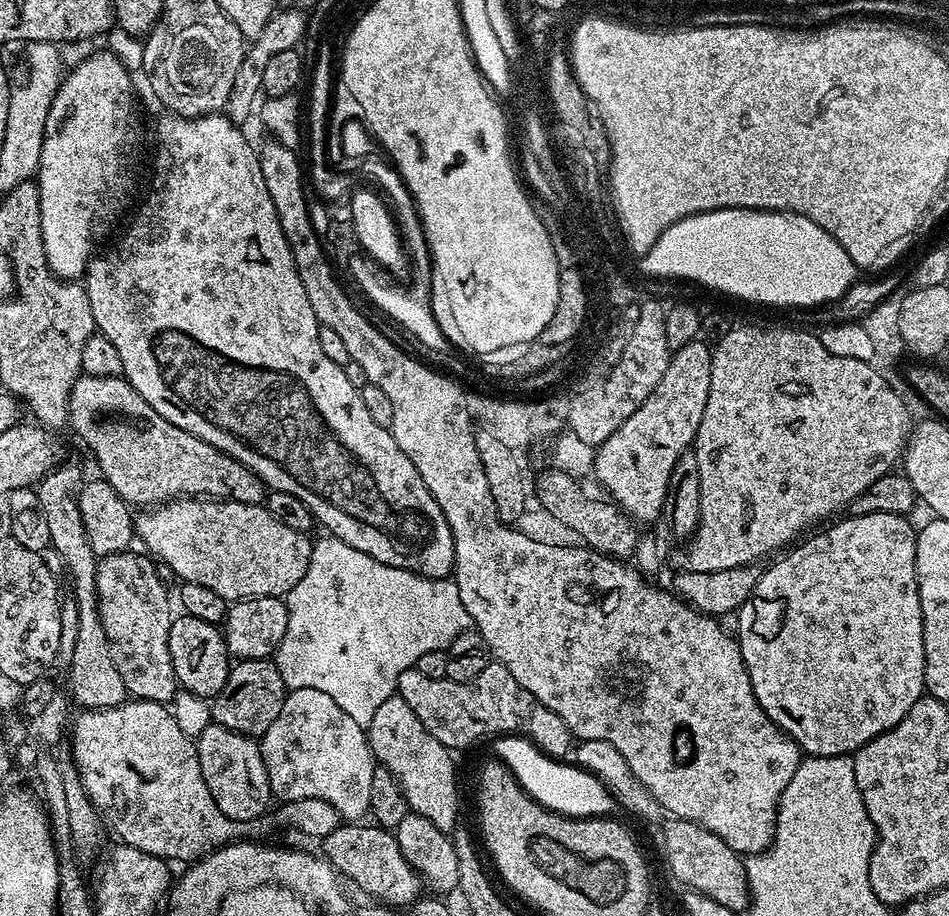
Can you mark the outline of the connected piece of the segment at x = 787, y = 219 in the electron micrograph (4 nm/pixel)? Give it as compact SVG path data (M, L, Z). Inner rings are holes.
M719 208L717 212L700 212L674 222L639 260L648 276L689 280L772 308L831 305L858 280L858 269L850 254L829 232L804 216L751 208ZM716 248L720 256L716 256Z

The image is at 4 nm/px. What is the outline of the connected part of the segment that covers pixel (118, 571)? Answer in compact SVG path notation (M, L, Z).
M129 550L110 554L97 563L100 617L110 644L110 658L114 658L122 682L126 682L129 697L167 705L178 692L174 662L170 662L170 626L174 611L168 601L169 585L158 578L155 563L144 556Z

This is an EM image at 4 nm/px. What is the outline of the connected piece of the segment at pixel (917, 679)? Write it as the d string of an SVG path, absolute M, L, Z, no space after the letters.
M870 513L861 516L848 514L844 518L845 520L840 520L837 524L829 523L827 525L829 528L817 536L809 535L807 537L809 540L805 544L797 543L788 550L793 552L785 551L783 553L785 556L781 560L774 561L768 569L765 567L761 571L760 581L757 582L752 596L738 609L738 617L740 616L738 643L742 658L746 662L746 670L750 674L750 682L754 686L754 694L764 713L799 744L801 753L810 756L846 756L856 753L859 748L866 746L866 742L878 738L878 734L898 726L898 722L906 718L906 710L910 710L910 706L914 706L914 702L918 702L926 692L922 606L916 577L918 533L911 528L907 515L898 513Z

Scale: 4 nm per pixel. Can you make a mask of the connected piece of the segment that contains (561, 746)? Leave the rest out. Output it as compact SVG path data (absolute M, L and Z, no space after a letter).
M495 662L488 664L486 670L482 670L482 674L478 674L478 678L471 684L454 682L447 678L426 678L426 674L422 674L416 668L407 668L402 670L398 678L396 692L404 699L406 706L410 706L414 714L418 714L418 722L422 722L422 726L426 726L426 730L430 730L430 734L434 734L434 738L438 738L438 742L442 742L450 750L468 748L487 736L523 736L525 740L532 741L544 755L553 758L567 757L564 755L567 752L569 755L574 748L574 737L566 722L562 722L562 718L558 718L554 710L542 706L542 702L538 702L538 698L534 698L534 694L530 694L530 690L526 690L526 686L522 686L518 678L514 678L514 674L506 670L506 666Z

